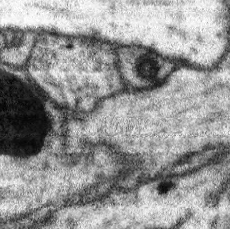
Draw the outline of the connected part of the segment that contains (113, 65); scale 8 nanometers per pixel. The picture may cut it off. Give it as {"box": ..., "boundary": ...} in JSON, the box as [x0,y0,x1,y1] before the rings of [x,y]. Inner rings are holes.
{"box":[26,31,130,111],"boundary":[[[44,31],[35,45],[26,68],[46,94],[65,109],[92,111],[104,98],[130,89],[119,62],[118,45],[111,41]]]}

